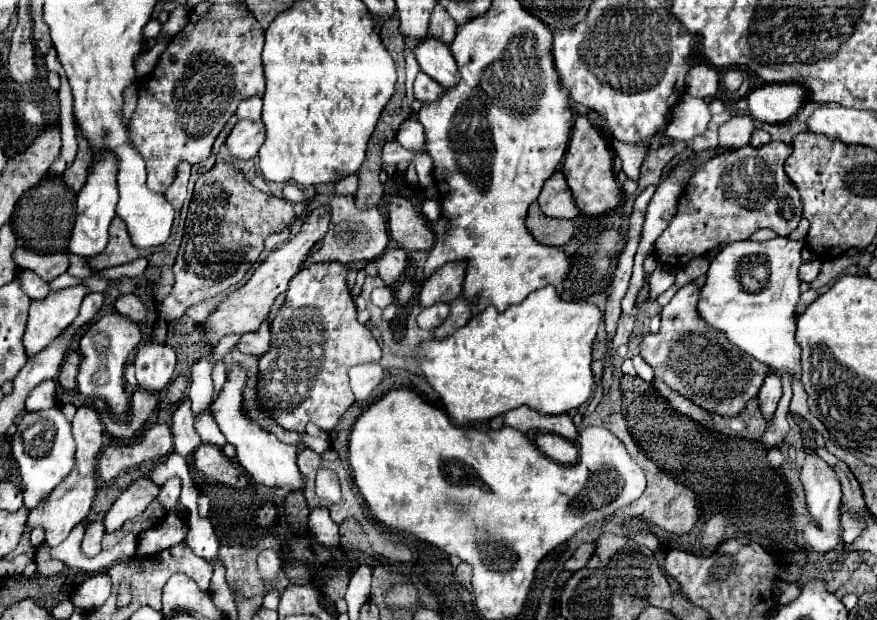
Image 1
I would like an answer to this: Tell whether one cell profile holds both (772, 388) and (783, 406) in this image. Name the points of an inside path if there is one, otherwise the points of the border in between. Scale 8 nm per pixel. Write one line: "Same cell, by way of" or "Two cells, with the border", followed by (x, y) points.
Two cells, with the border (770, 421), (773, 420), (773, 415), (775, 414), (780, 399), (783, 396), (782, 378), (779, 378), (778, 374), (775, 374), (773, 371)

